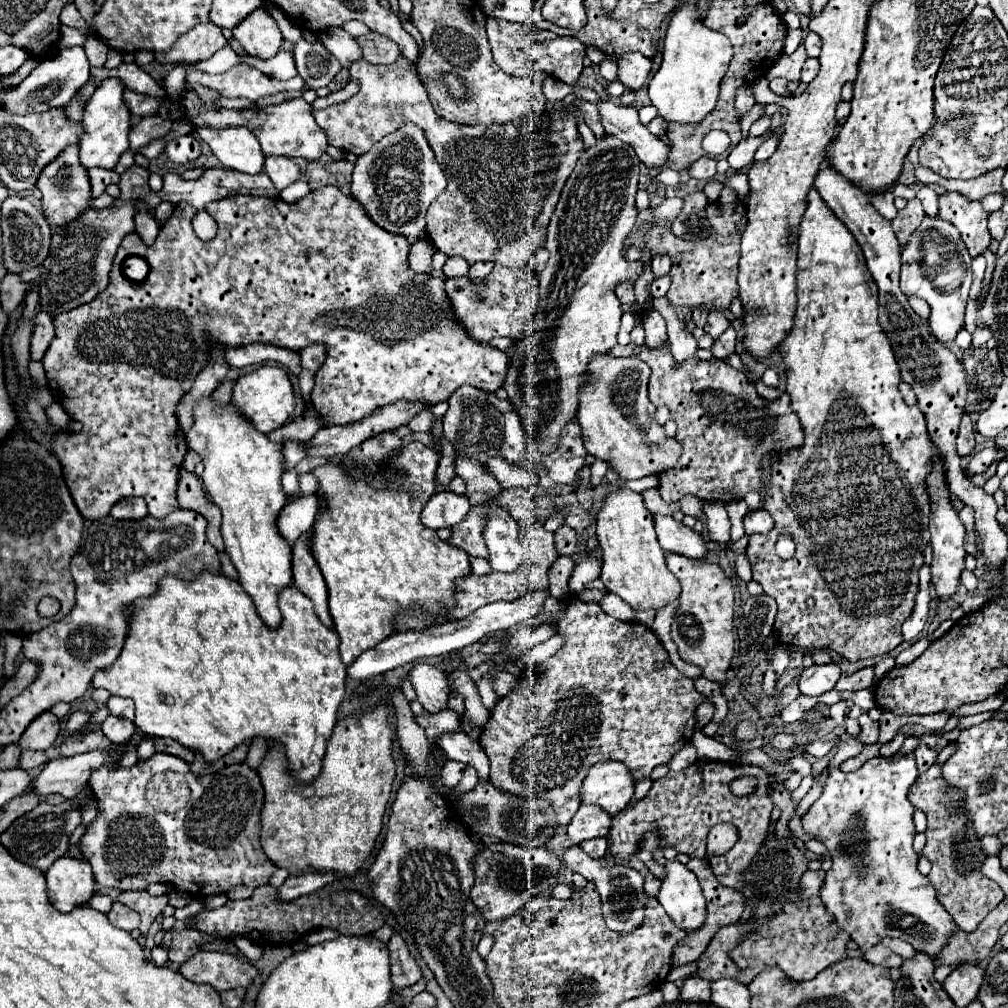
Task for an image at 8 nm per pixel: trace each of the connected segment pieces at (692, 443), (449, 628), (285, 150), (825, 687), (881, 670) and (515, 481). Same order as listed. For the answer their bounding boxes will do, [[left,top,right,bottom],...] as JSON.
[[613,343,803,503],[347,589,547,681],[181,91,327,161],[799,663,841,697],[873,655,895,679],[485,455,539,489]]

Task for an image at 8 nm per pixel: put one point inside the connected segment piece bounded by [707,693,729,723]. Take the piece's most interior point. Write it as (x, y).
(719, 701)

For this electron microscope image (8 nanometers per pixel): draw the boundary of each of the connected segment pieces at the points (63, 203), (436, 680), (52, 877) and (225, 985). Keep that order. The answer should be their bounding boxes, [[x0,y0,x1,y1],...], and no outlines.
[[37,145,91,227],[407,665,449,713],[45,859,95,913],[179,951,257,991]]

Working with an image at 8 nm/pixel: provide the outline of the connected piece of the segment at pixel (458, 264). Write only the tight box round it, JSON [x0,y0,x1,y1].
[443,255,469,277]

